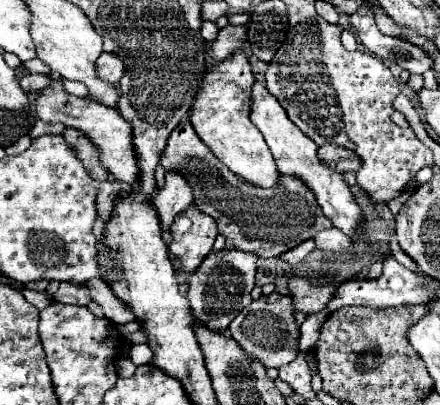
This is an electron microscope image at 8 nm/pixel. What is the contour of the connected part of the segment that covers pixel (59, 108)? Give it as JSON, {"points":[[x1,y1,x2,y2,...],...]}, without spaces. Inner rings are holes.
{"points":[[54,79,48,87,44,87,40,91,40,95,36,97,36,115,38,119,46,121,46,123,64,123,68,127,76,127,80,131,84,131,88,135,88,139,100,147,102,151,102,163,104,167,114,173,114,177,124,183,126,187,138,187,138,171,140,171,140,165,138,165,138,159,134,157,134,147,132,147,132,125,120,115,116,113,116,109,112,111,110,107,104,107,92,99,82,99,82,97,74,97,74,95,68,95,64,89,62,89,62,83,60,79]]}

